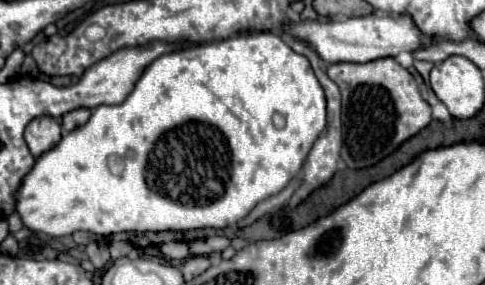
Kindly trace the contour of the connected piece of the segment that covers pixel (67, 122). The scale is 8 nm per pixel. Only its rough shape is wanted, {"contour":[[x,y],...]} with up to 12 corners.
{"contour":[[88,108],[64,114],[64,130],[74,130],[90,118]]}

